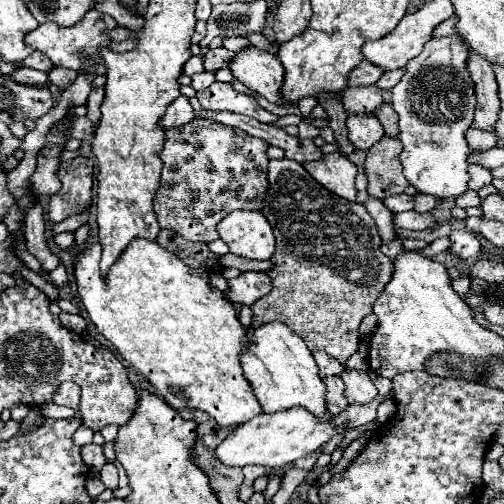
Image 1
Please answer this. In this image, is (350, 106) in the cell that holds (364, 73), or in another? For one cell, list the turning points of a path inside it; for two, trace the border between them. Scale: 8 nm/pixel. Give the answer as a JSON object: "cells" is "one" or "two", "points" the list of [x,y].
{"cells":"two","points":[[349,88],[372,86],[376,84]]}

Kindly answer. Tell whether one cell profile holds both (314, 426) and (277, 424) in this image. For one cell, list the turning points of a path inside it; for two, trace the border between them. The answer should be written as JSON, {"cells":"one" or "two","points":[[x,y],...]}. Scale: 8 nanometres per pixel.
{"cells":"one","points":[[296,422]]}

